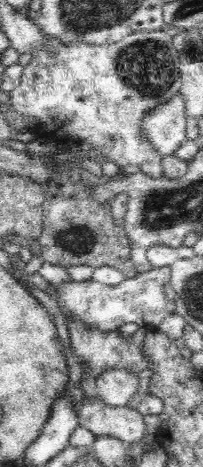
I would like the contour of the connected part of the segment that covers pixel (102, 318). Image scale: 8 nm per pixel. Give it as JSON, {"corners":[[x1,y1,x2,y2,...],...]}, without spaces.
{"corners":[[170,266,160,268,152,267,146,272,135,274,135,277,125,278,117,286,105,285,89,279,89,281,67,281,59,282,58,284,49,282,49,288,51,288,51,292,55,292,55,300,58,301,61,311,66,320,69,321,69,324,81,326,87,332,99,332,103,336,107,336,127,323,136,323,140,328,156,331,163,319,168,315,166,309,168,299,165,292,163,292,163,286,170,281,170,277]]}

